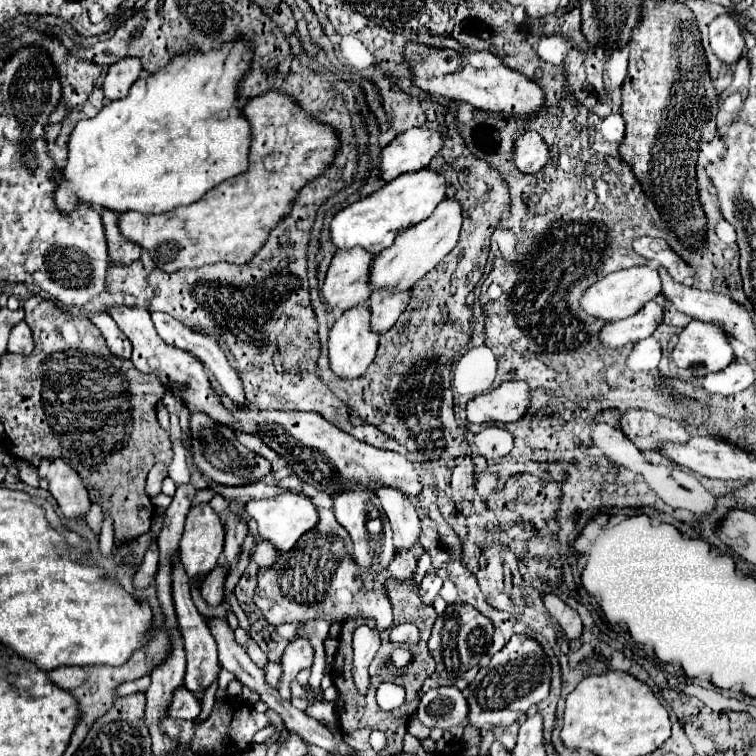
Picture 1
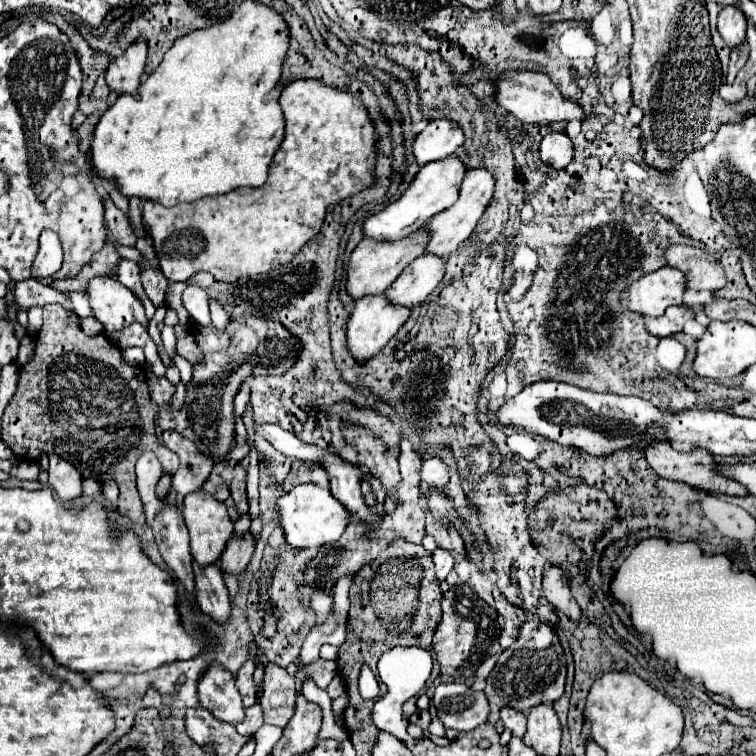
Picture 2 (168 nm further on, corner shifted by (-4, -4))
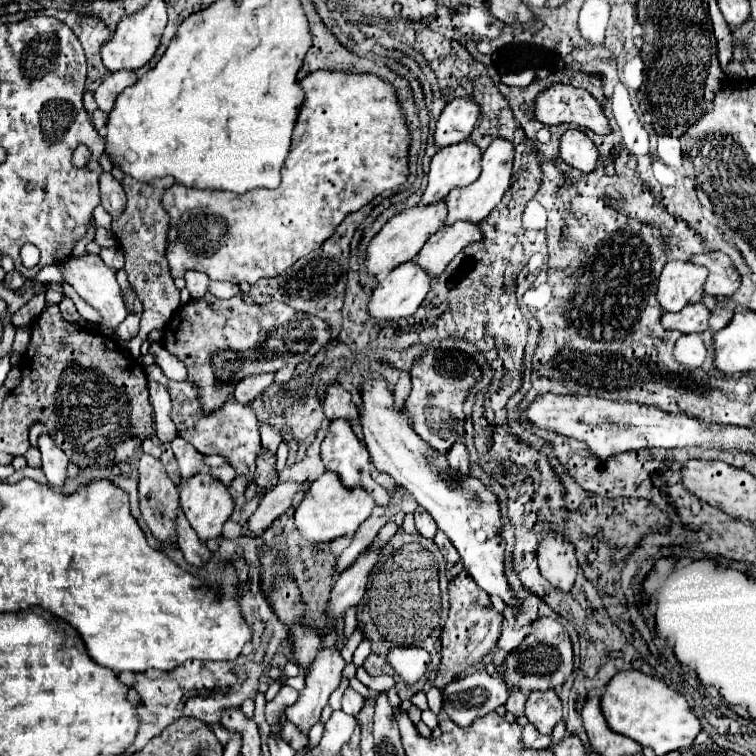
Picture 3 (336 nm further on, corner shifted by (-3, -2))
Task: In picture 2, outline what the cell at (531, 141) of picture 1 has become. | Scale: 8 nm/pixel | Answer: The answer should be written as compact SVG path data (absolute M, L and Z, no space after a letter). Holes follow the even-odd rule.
M551 132L541 142L541 160L553 168L565 168L573 160L573 142L563 132Z

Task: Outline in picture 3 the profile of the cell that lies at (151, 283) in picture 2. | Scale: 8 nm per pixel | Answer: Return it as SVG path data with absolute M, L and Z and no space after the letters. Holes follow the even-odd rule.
M124 176L122 186L128 196L128 204L126 204L126 210L122 212L122 216L112 222L112 232L120 240L120 246L124 248L124 256L126 256L124 270L128 274L128 282L144 306L144 314L140 320L140 332L136 334L136 338L132 338L130 342L124 344L124 352L132 358L140 358L140 346L146 340L146 336L150 334L150 330L154 330L154 328L162 330L170 322L174 312L178 310L178 302L180 302L180 292L174 286L174 280L170 276L168 262L164 256L170 216L160 206L160 198L162 198L164 190L170 188L172 184L174 184L174 180L170 176L154 180L150 184L140 184L132 176Z

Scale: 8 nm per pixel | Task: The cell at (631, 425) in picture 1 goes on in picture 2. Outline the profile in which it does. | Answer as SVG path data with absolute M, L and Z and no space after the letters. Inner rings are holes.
M653 442L647 446L645 450L645 458L651 464L651 468L667 480L675 480L675 482L683 482L695 490L703 490L703 492L711 492L711 494L729 494L729 496L747 496L747 488L743 484L739 484L737 480L729 480L727 476L723 476L717 470L717 462L713 460L711 454L707 454L705 450L693 450L691 454L683 454L673 450L671 446L667 446L665 442Z

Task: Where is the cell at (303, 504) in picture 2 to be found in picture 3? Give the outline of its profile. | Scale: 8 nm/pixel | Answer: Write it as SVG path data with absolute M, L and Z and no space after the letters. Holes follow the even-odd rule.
M324 472L316 482L312 482L310 490L304 494L304 500L296 508L296 530L306 540L328 542L344 534L354 534L358 526L372 514L372 508L374 500L362 488L348 490L334 472Z

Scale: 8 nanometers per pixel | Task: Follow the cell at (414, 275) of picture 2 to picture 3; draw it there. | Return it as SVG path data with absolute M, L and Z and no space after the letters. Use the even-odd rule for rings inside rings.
M456 222L452 228L442 228L424 244L424 248L416 256L416 264L424 268L430 278L438 278L450 260L470 242L480 240L478 224L474 222Z

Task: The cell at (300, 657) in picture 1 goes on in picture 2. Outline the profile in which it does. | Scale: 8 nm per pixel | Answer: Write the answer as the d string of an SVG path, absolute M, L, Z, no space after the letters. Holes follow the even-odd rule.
M329 614L325 622L315 624L301 648L299 664L309 664L319 660L319 648L327 642L333 646L341 646L345 642L345 628L347 628L347 618L335 614Z

